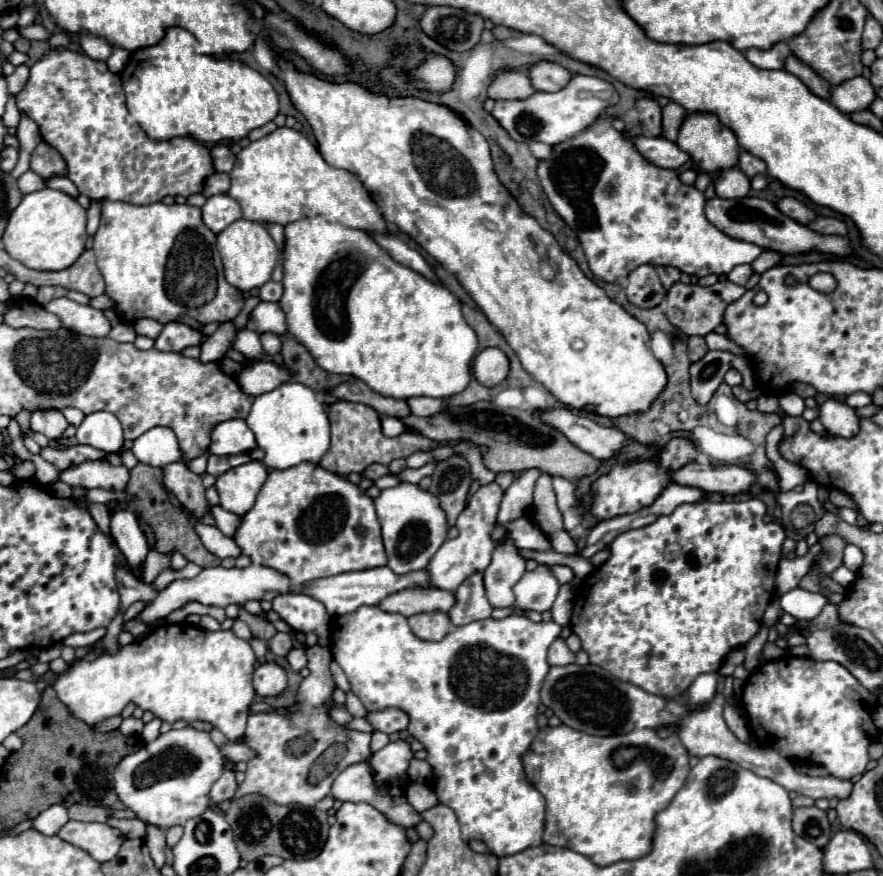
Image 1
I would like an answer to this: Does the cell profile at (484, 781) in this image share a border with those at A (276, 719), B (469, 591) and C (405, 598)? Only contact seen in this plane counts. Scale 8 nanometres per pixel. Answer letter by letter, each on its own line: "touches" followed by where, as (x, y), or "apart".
A: touches (330, 653)
B: touches (471, 622)
C: touches (391, 612)

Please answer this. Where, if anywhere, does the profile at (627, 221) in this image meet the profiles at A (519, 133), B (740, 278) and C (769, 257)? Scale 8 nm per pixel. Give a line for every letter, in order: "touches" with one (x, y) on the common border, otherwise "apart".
A: touches (573, 136)
B: touches (737, 265)
C: touches (757, 256)

